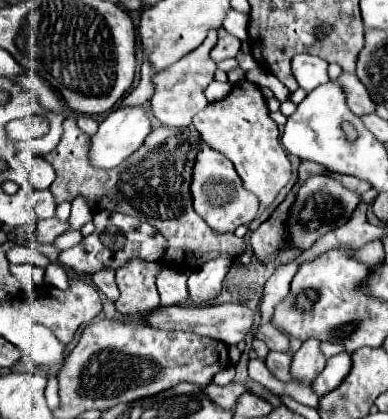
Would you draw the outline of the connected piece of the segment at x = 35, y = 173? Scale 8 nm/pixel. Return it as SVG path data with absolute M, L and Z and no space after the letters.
M28 161L26 171L28 171L28 179L34 189L48 189L56 177L48 161Z

